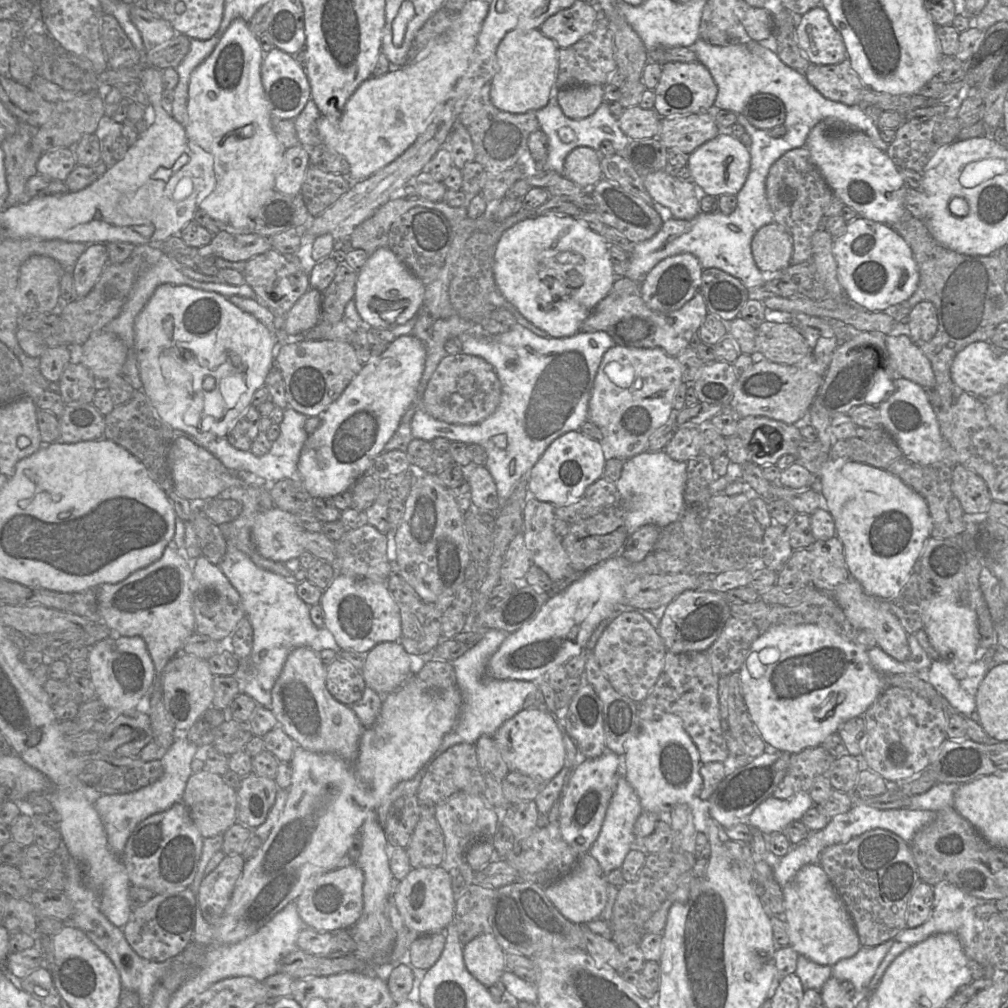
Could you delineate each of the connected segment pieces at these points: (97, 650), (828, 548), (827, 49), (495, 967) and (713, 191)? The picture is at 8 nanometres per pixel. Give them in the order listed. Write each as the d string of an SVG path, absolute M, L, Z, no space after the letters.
M112 634L90 648L87 660L96 698L104 707L122 712L133 712L142 707L142 699L150 690L156 676L153 660L143 638Z
M837 536L828 540L816 540L809 548L811 552L811 584L823 592L832 592L850 577L844 557L844 547Z
M821 5L797 17L796 42L811 64L839 64L848 58L841 34Z
M484 933L463 947L467 970L486 987L492 986L506 970L505 952L493 933Z
M719 133L688 155L687 167L691 173L691 181L700 186L706 195L737 195L743 187L751 165L749 150L739 138Z

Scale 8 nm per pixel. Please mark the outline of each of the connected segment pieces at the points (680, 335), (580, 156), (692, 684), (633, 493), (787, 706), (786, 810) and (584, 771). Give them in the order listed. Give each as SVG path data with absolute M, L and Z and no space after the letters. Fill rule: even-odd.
M699 291L680 309L667 313L650 309L640 294L621 296L608 294L590 312L579 331L604 331L612 337L617 345L629 348L659 347L668 355L676 357L688 347L692 336L698 333L707 313L705 301Z
M586 146L573 149L565 158L563 176L591 195L592 187L603 177L595 150Z
M667 651L660 677L647 697L640 702L679 716L698 748L701 763L723 763L729 757L720 721L719 679L720 676L714 672L706 651Z
M663 450L645 451L624 461L621 476L614 483L619 492L619 502L616 506L629 536L645 524L664 528L679 520L687 507L684 500L686 478L687 463L672 459Z
M815 624L800 625L777 625L772 626L765 632L761 633L754 640L749 650L744 656L743 663L739 670L741 677L741 692L744 697L751 720L756 725L760 735L768 747L775 748L780 751L797 754L806 748L821 746L822 742L831 734L838 733L840 726L847 720L863 716L866 710L874 703L879 695L889 686L887 684L887 675L877 670L871 663L868 651L864 646L841 637L834 631L823 628ZM774 647L779 651L779 659L772 664L763 664L759 659L759 652L765 648Z
M799 792L788 799L770 797L753 810L747 824L765 835L781 833L789 823L800 821L814 805L807 792Z
M605 751L601 756L594 759L586 759L571 771L568 783L563 787L558 821L562 838L580 855L587 853L597 839L621 775L624 776L624 758L611 751Z

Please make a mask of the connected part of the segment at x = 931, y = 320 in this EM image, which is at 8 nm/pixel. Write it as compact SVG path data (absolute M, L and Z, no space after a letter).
M921 301L914 306L909 314L908 321L910 336L914 342L928 342L938 329L937 311L928 301Z

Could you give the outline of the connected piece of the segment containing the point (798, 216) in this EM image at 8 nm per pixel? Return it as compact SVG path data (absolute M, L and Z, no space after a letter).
M806 146L786 152L771 166L766 179L766 194L774 222L783 226L793 239L791 264L811 259L812 237L821 228L824 211L835 196Z

